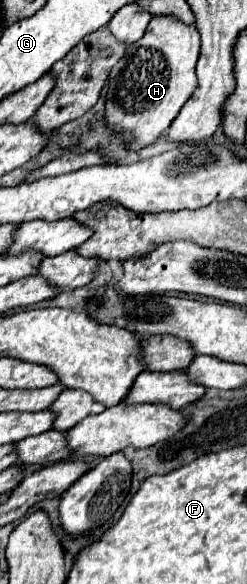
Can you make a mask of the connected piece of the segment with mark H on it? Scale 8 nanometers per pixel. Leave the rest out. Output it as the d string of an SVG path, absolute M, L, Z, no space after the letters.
M170 16L152 18L146 28L146 34L136 44L126 46L124 56L116 62L116 66L112 68L112 72L108 76L104 120L106 120L108 130L112 130L114 134L122 134L126 138L124 146L128 152L136 152L136 150L156 142L162 136L162 132L170 126L170 122L176 118L180 108L190 100L192 92L196 92L196 88L198 88L198 80L196 80L198 54L200 54L200 34L198 34L196 26L194 24L186 26Z

